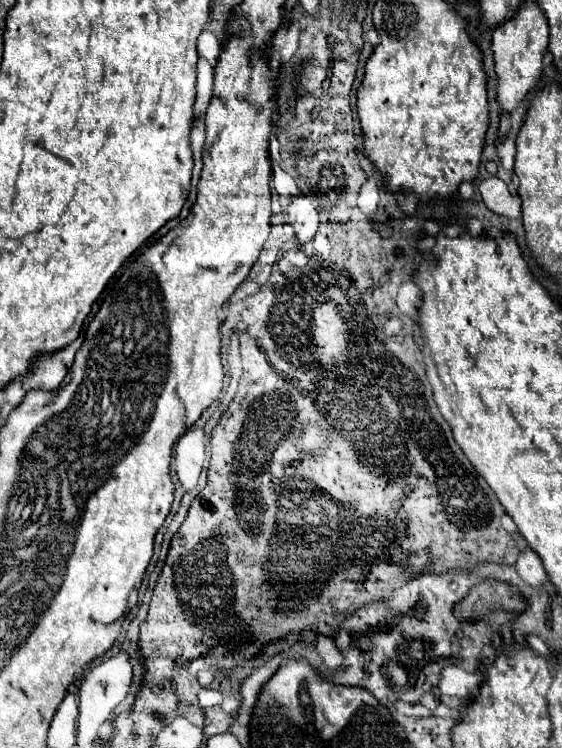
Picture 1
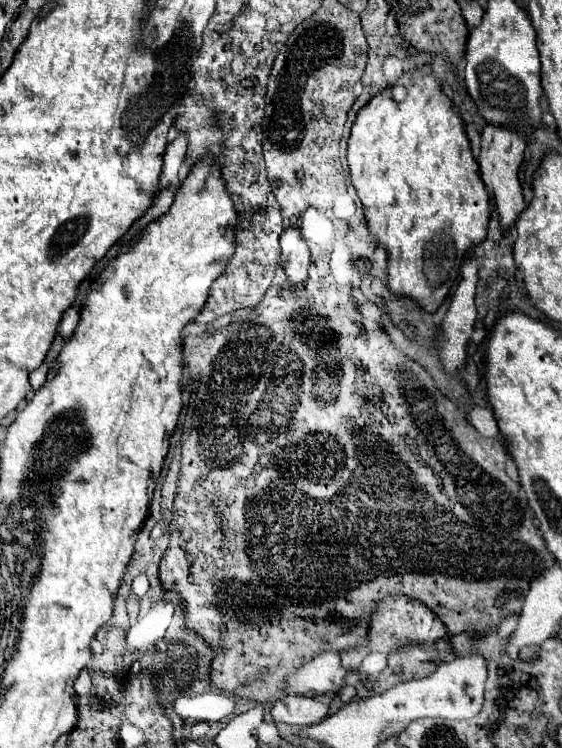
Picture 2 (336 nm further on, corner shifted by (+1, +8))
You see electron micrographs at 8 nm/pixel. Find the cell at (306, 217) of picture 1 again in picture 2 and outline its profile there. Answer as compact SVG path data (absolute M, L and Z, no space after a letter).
M292 226L280 234L280 248L282 248L282 266L292 282L302 282L308 278L310 266L310 250L306 240L302 238L300 228Z

